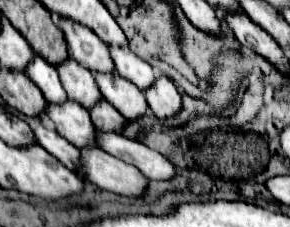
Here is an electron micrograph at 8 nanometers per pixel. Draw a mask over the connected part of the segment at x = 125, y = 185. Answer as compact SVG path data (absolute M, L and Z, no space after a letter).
M101 148L81 150L81 174L95 186L127 198L141 198L147 192L149 180L135 166L103 152Z

